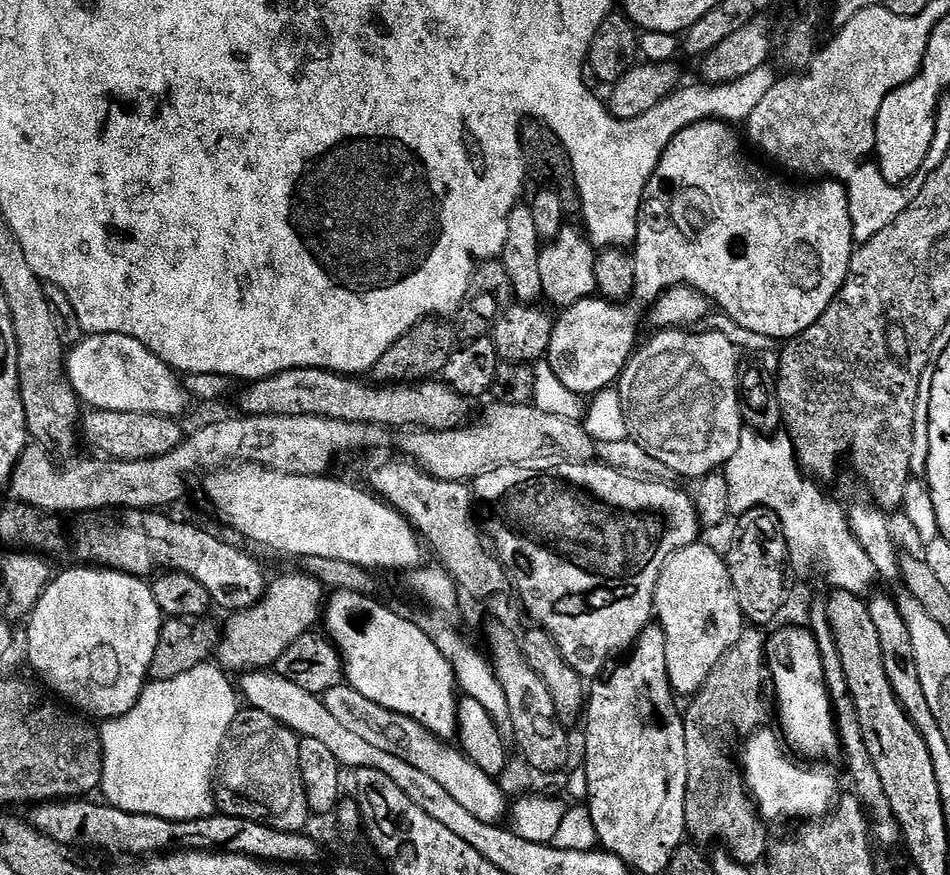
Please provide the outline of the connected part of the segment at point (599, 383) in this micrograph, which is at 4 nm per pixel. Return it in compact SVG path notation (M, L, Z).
M589 298L565 307L560 312L560 320L558 316L555 321L547 350L547 355L553 356L560 367L558 379L580 398L611 388L617 383L616 379L621 379L630 359L628 340L636 336L636 316L630 309L623 308L623 303L595 302L595 299Z

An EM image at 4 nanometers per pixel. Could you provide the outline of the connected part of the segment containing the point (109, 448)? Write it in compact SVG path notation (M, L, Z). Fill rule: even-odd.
M91 409L83 415L80 430L82 436L107 457L118 460L148 460L150 457L165 456L185 440L186 431L184 432L180 422L171 416Z

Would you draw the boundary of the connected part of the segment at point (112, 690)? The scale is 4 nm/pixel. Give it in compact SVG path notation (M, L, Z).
M103 566L80 567L84 568L68 568L61 576L53 575L36 607L27 617L28 660L33 670L41 676L39 679L61 701L69 705L77 704L72 706L85 708L80 709L85 713L97 712L103 718L124 716L144 693L166 617L160 611L155 591L147 579Z

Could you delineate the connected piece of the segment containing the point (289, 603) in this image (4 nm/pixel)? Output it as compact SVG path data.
M301 570L278 577L265 587L264 597L258 603L227 617L228 625L223 625L218 649L219 663L228 670L268 670L279 665L282 654L286 654L302 634L317 627L325 607L326 588L315 576Z

